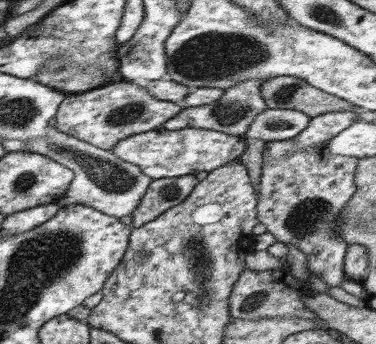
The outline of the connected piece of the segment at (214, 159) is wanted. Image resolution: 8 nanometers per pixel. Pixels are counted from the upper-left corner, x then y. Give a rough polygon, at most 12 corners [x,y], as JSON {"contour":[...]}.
{"contour":[[155,129],[111,148],[152,179],[237,159],[244,136]]}

